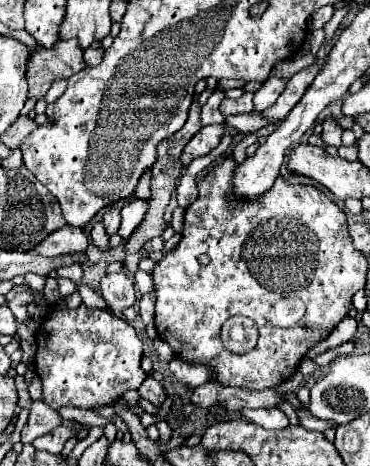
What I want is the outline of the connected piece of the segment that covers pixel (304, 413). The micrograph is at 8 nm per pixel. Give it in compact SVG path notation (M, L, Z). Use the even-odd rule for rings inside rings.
M302 404L301 408L297 411L297 415L300 421L300 425L307 430L314 430L319 432L324 432L330 427L337 428L337 425L334 422L323 421L318 418L314 418L310 411L307 409L307 406Z

